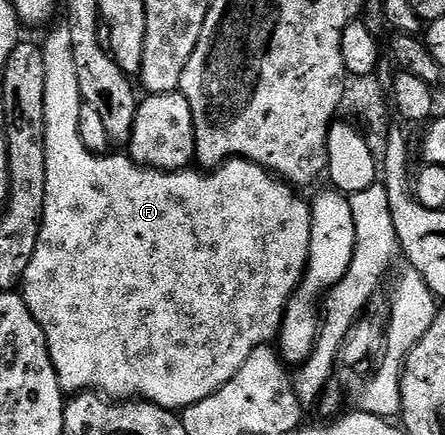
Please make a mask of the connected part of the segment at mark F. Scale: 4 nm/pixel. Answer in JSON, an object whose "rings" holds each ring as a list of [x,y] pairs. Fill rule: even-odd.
{"rings":[[[60,23],[57,29],[52,29],[48,33],[48,38],[42,41],[44,51],[44,62],[46,63],[46,95],[44,96],[44,150],[46,151],[46,199],[44,200],[44,219],[40,223],[40,238],[36,244],[34,255],[30,259],[30,267],[26,267],[24,279],[22,282],[22,296],[28,304],[28,309],[34,315],[34,319],[42,327],[46,335],[48,344],[48,354],[52,360],[54,371],[58,375],[58,383],[65,394],[75,395],[77,393],[87,393],[95,391],[109,399],[139,399],[148,402],[149,405],[160,405],[163,409],[173,411],[184,411],[188,406],[206,399],[212,393],[218,392],[224,384],[230,383],[239,368],[249,358],[250,353],[260,345],[269,344],[273,340],[274,334],[279,330],[280,323],[283,319],[284,308],[287,307],[288,300],[291,299],[292,293],[299,287],[300,280],[303,279],[304,270],[307,267],[307,259],[310,255],[311,239],[311,204],[299,197],[297,190],[289,185],[287,181],[281,181],[279,177],[263,169],[261,165],[256,165],[253,161],[242,161],[233,159],[225,161],[224,164],[211,171],[197,171],[189,167],[181,169],[179,173],[163,173],[161,169],[145,169],[142,165],[137,165],[131,157],[121,155],[121,157],[112,157],[113,155],[101,155],[92,153],[82,143],[80,134],[80,88],[78,87],[78,71],[74,64],[74,47],[70,43],[70,27],[66,23]]]}

